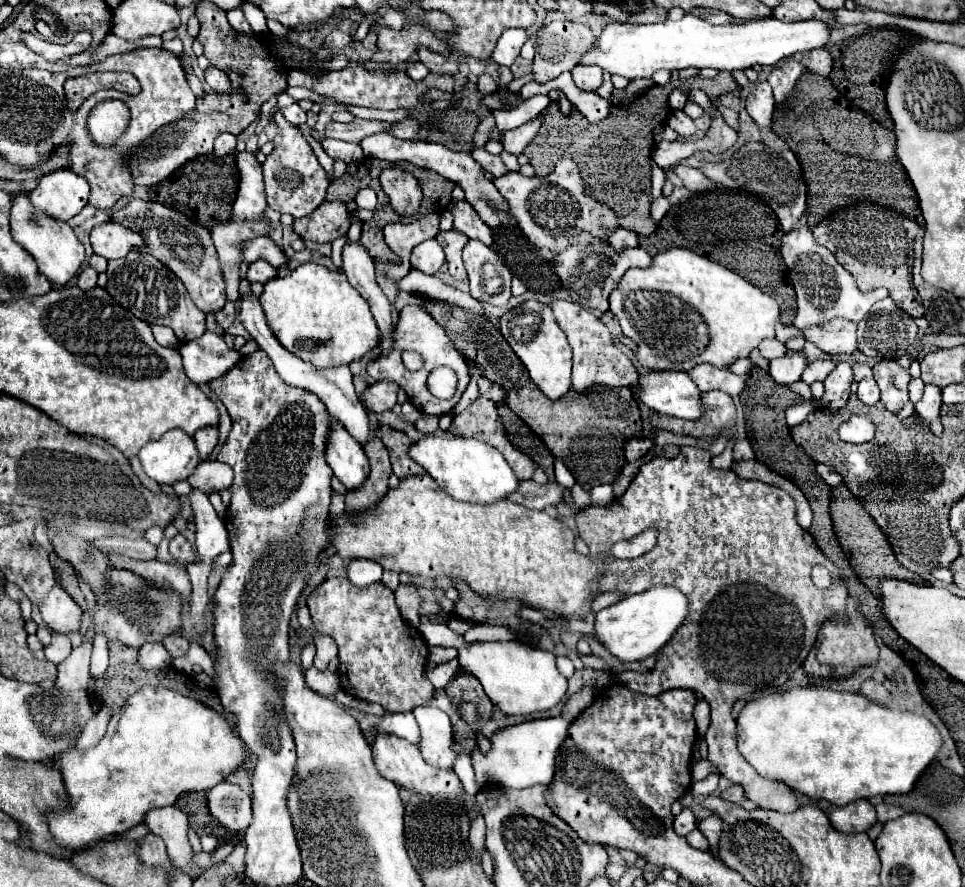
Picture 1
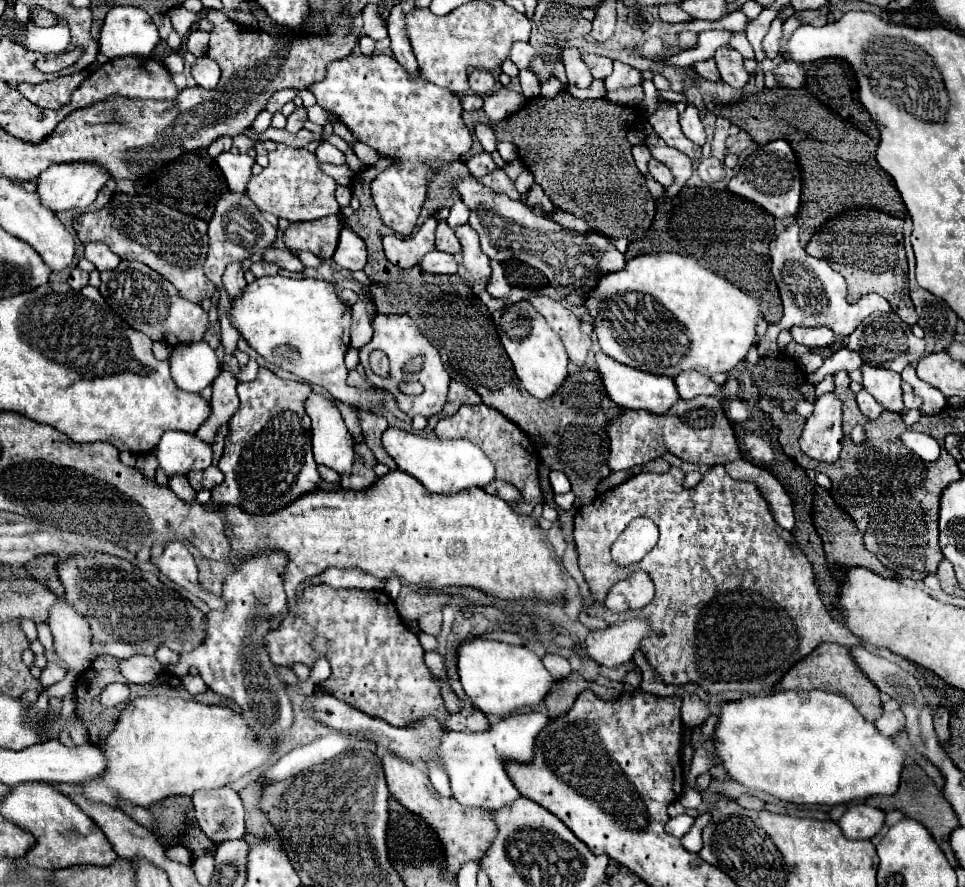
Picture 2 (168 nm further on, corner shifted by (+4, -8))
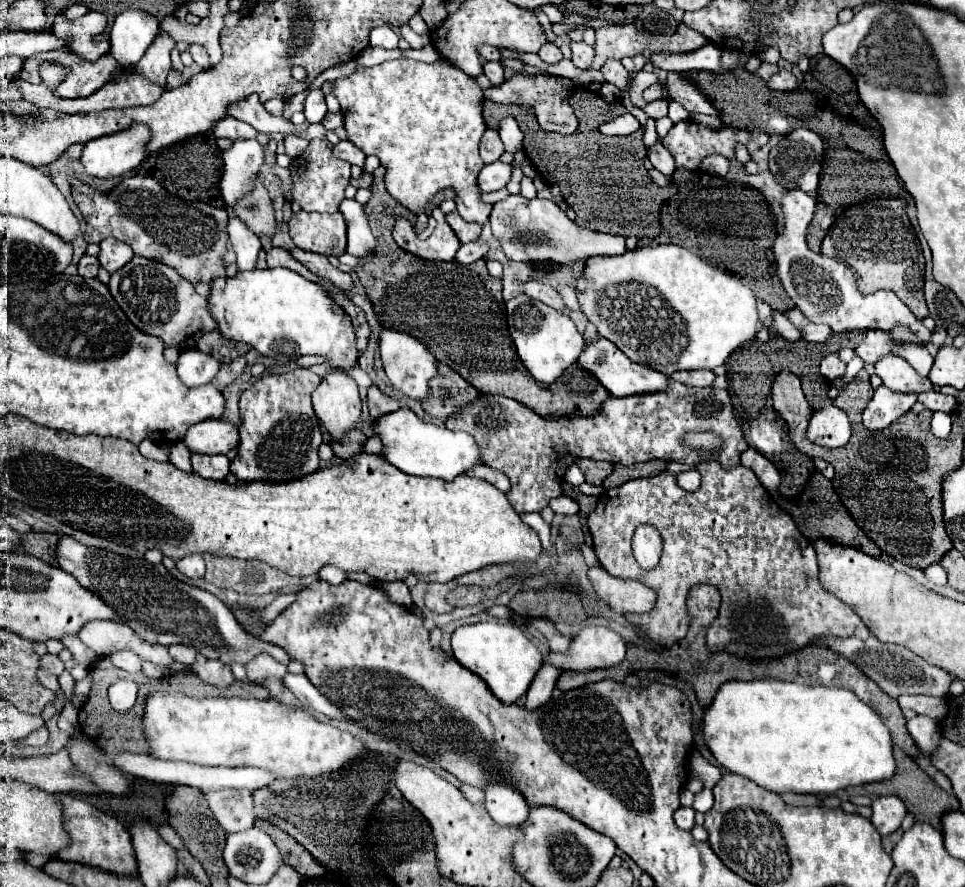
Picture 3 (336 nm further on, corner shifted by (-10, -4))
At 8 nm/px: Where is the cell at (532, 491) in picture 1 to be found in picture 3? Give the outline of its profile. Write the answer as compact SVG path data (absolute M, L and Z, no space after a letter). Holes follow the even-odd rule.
M480 466L480 468L472 468L470 472L468 472L468 476L476 476L476 478L482 478L482 480L486 480L486 482L490 482L490 484L494 484L498 490L502 490L502 492L510 492L510 478L506 476L506 474L502 474L502 472L498 472L498 470L494 470L494 468L490 468L490 466Z

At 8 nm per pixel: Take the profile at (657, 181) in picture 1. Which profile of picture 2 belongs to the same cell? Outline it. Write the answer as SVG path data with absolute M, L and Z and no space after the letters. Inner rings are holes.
M632 146L632 158L634 158L638 170L646 176L646 174L648 174L646 164L648 164L648 160L652 158L652 156L650 156L650 150L646 150L646 146Z

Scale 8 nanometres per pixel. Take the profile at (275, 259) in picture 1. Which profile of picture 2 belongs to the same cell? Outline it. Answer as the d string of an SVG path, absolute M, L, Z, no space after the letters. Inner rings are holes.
M274 246L266 248L264 250L264 260L274 262L280 268L290 270L290 272L304 272L306 270L306 266L300 262L300 258L292 250L280 250L280 248L274 248Z

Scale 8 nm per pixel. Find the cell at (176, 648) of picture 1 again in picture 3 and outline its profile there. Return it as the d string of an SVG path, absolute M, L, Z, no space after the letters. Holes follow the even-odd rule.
M176 644L176 646L170 646L170 656L174 656L176 662L180 664L186 664L190 666L194 660L196 660L196 650L190 648L190 646L182 646L182 644Z

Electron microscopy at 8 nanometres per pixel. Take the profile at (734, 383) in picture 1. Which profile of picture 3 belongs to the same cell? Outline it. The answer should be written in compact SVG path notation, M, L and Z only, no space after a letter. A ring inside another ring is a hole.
M680 370L680 372L674 372L672 378L680 384L686 384L686 386L708 388L714 384L716 374L712 370Z

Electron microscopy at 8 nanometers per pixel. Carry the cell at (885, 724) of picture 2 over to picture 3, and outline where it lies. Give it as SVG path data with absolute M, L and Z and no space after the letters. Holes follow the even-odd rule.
M914 716L914 718L906 720L906 728L908 728L908 734L912 736L912 740L916 742L916 746L920 748L920 752L930 754L930 752L934 752L938 748L940 728L932 718Z

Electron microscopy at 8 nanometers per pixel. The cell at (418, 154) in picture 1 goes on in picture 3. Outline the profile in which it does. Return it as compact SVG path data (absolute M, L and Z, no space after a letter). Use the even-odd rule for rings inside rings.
M510 194L492 206L490 228L508 260L556 262L572 268L574 262L586 262L594 256L620 256L626 252L626 240L622 236L582 228L570 220L552 200L528 200L522 194Z

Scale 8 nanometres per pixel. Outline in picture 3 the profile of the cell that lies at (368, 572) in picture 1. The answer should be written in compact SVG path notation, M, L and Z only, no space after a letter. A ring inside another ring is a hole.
M326 566L326 568L322 568L318 574L320 574L322 580L326 580L326 582L330 582L330 584L342 584L342 582L348 580L348 578L346 578L346 572L340 570L340 568L336 568L336 566Z

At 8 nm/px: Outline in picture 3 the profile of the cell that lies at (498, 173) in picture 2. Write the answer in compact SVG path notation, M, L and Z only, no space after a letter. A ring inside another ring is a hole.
M494 162L490 166L484 166L480 176L478 176L478 186L482 192L494 192L494 190L500 190L504 188L512 178L512 168L510 164L504 164L504 162Z

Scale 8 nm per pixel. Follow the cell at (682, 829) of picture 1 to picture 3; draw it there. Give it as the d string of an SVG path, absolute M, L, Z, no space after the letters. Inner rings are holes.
M678 808L678 812L674 812L674 820L680 830L692 830L694 828L694 810L692 808Z

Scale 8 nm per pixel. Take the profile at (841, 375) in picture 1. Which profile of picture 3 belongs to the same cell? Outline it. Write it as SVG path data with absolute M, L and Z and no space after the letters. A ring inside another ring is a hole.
M832 404L814 412L806 436L810 442L824 448L842 448L852 436L852 424L848 420L848 414Z

